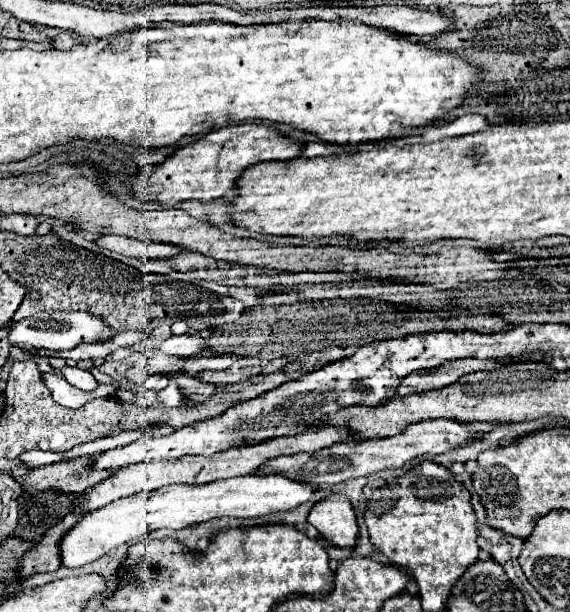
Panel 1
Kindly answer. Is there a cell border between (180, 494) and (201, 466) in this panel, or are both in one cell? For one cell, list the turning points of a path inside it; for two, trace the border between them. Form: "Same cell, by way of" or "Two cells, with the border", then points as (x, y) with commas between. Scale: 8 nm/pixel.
Two cells, with the border (141, 493), (155, 491), (155, 489), (174, 484), (204, 485), (205, 483), (212, 483), (240, 475)

